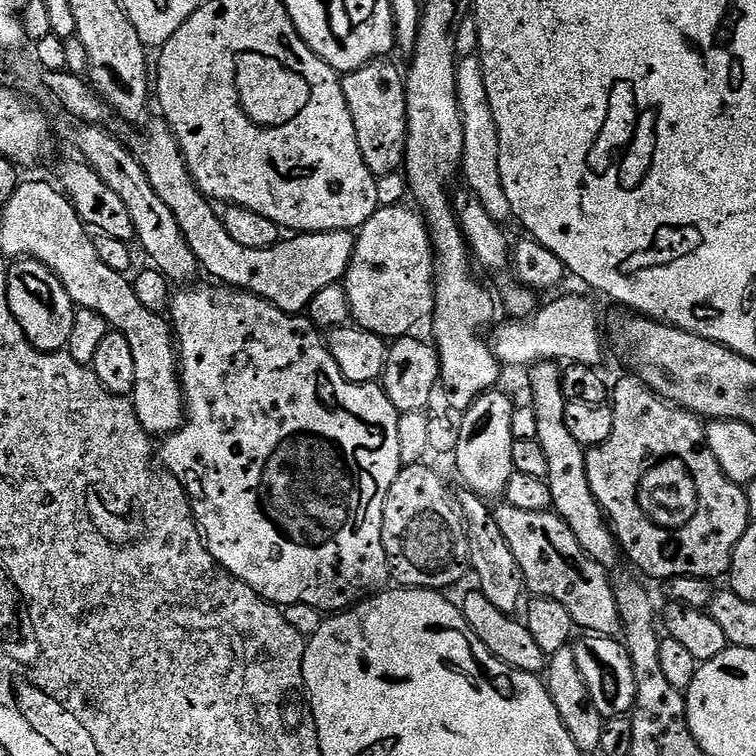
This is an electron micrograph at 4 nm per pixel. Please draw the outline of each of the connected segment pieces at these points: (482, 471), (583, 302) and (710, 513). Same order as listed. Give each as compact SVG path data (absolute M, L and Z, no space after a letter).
M501 390L484 392L463 413L460 437L456 440L456 468L464 479L469 493L480 498L503 497L506 482L513 474L512 459L512 409L514 401Z
M560 296L548 305L537 307L531 316L512 318L509 324L497 323L490 332L492 353L501 365L542 364L563 362L569 364L599 365L604 356L604 336L600 333L600 316L584 296Z
M627 375L622 377L617 384L613 383L610 388L610 407L614 414L614 431L610 433L610 438L606 438L606 442L587 449L586 452L586 478L590 482L590 490L594 494L594 498L600 503L610 521L619 551L623 555L625 552L632 559L634 567L641 568L646 575L653 576L654 579L661 580L661 582L687 576L715 582L719 576L727 577L732 571L734 550L738 546L742 534L746 534L746 530L750 527L747 491L741 485L730 482L730 478L726 478L726 474L722 474L722 466L718 466L718 458L714 458L714 454L710 454L706 424L701 417L687 412L684 408L679 408L676 404L669 404L657 392L651 392L642 383L639 376Z

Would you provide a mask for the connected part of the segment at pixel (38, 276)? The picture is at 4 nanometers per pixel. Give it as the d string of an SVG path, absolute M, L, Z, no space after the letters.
M16 258L8 265L8 305L22 326L24 337L40 352L63 352L68 347L70 330L74 330L76 305L58 278L37 260Z

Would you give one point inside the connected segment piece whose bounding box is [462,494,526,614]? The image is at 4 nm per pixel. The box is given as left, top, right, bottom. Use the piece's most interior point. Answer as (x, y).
(501, 580)

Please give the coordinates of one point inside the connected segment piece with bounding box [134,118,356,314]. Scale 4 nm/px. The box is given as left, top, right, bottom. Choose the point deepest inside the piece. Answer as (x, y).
(288, 274)

